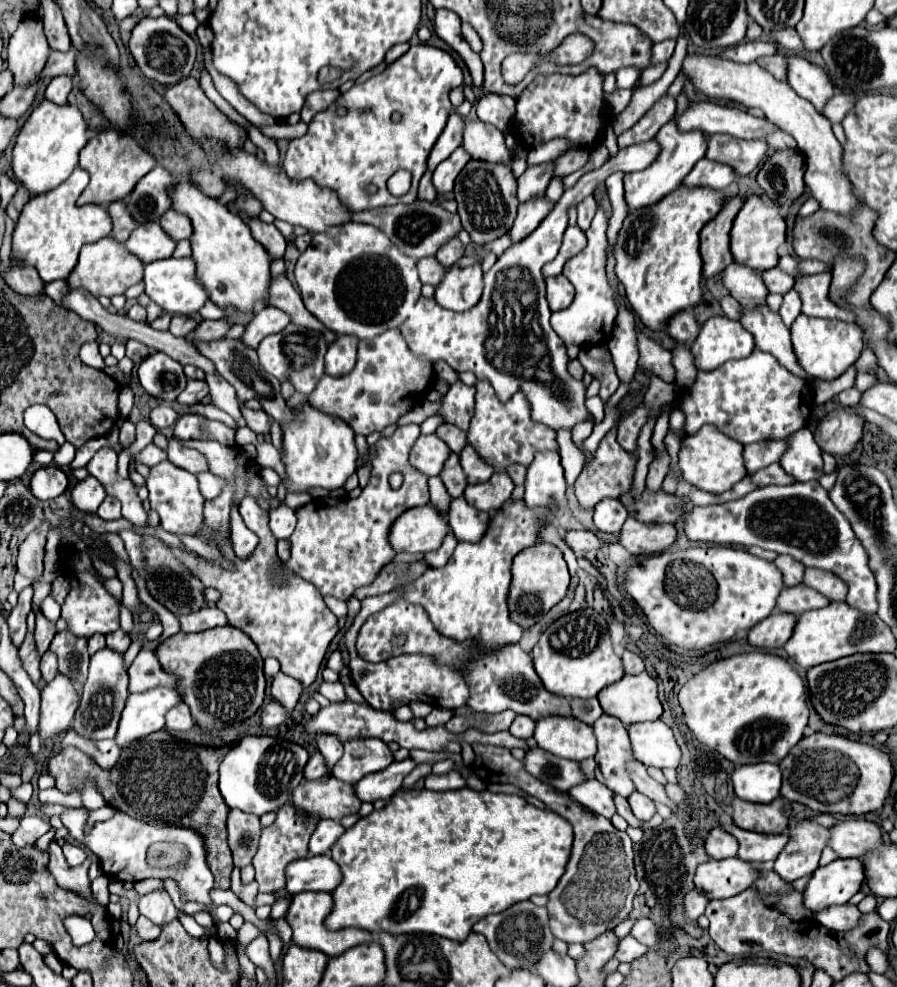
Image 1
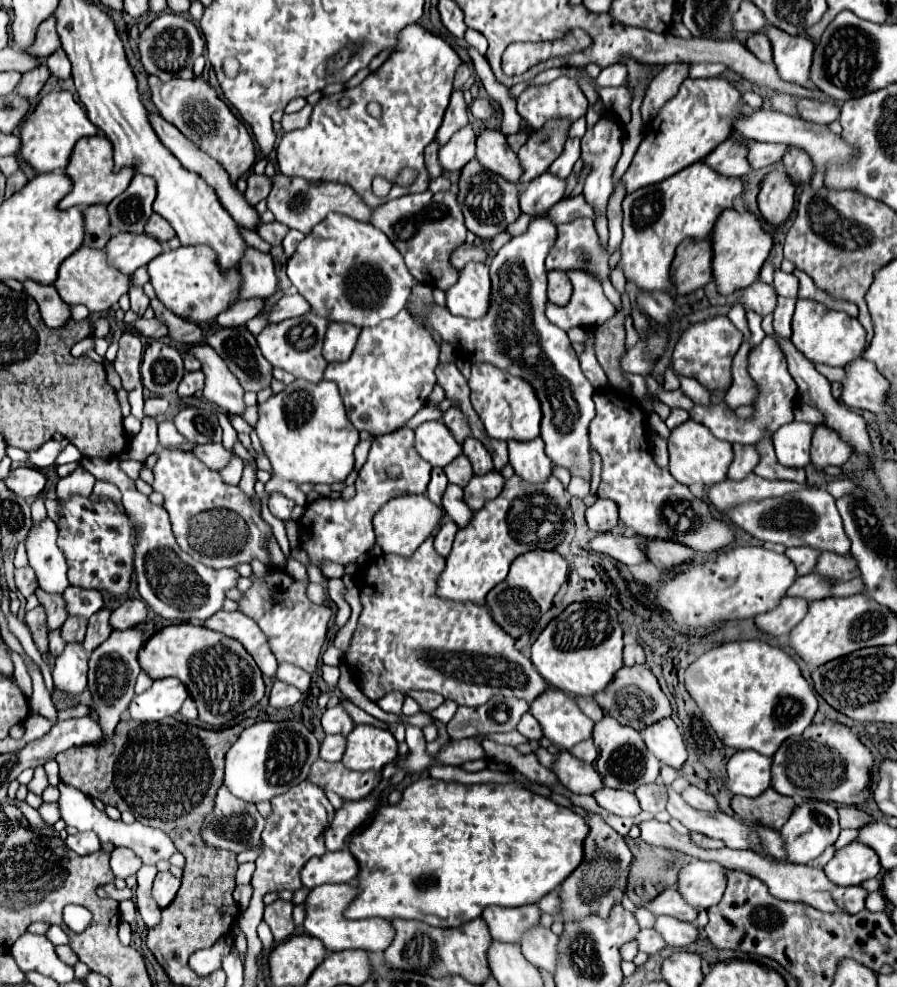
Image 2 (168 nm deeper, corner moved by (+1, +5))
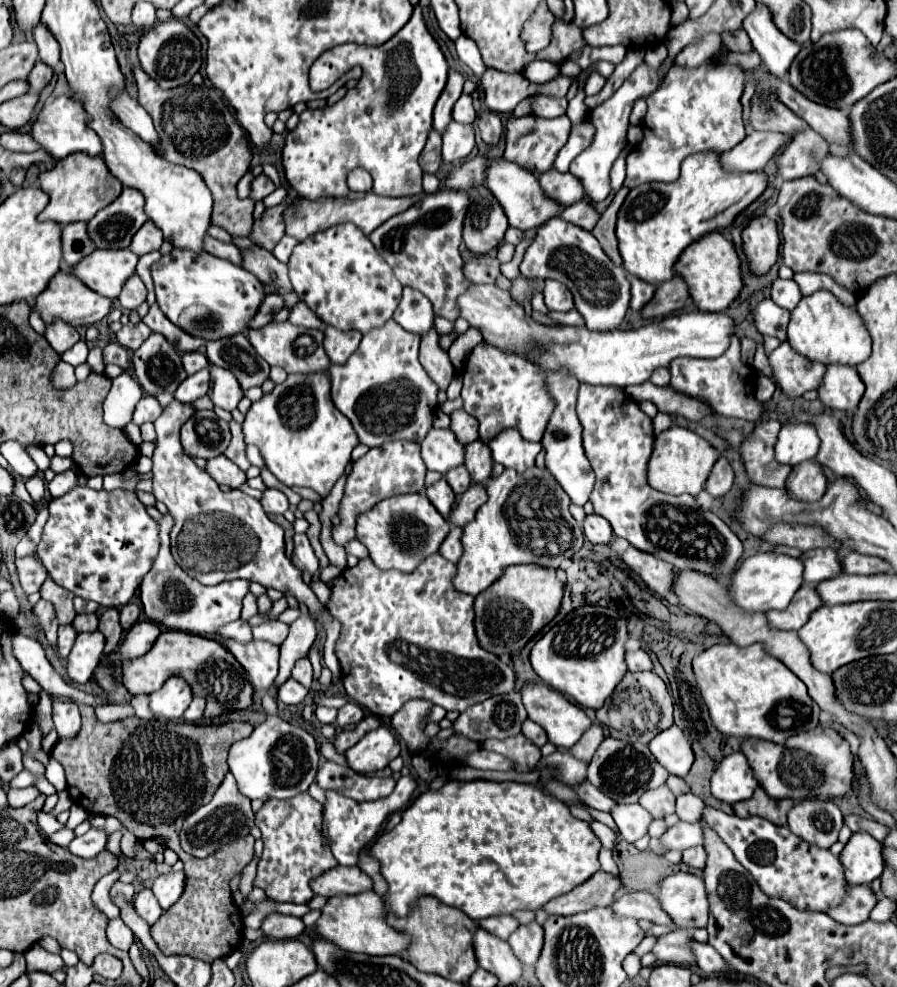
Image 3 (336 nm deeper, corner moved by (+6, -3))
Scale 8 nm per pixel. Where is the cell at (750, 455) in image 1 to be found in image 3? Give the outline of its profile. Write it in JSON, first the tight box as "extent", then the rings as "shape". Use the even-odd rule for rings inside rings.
{"extent":[705,457,735,497],"shape":[[[719,457],[719,461],[713,467],[713,473],[705,485],[705,491],[709,491],[713,497],[723,497],[733,487],[733,481],[735,481],[735,473],[733,473],[731,463],[725,457]]]}

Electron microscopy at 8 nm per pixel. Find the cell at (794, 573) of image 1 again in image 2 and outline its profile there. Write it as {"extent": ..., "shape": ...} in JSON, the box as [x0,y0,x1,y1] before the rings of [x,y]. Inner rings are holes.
{"extent":[786,547,820,575],"shape":[[[790,547],[790,549],[786,549],[786,555],[796,565],[798,575],[812,573],[814,561],[818,561],[818,557],[820,557],[820,553],[816,549],[810,549],[810,547]]]}

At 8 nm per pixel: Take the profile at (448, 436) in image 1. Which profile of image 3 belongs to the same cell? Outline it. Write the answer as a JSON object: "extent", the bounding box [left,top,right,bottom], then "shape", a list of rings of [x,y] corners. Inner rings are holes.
{"extent":[451,409,477,445],"shape":[[[463,409],[453,411],[451,413],[451,431],[455,433],[457,441],[461,441],[461,445],[467,445],[477,439],[477,419],[471,417],[469,413],[465,413]]]}

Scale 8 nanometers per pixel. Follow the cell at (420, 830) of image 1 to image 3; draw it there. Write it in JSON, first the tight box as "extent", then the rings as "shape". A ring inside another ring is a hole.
{"extent":[369,779,601,921],"shape":[[[475,779],[475,781],[449,781],[445,783],[441,789],[433,791],[425,791],[421,793],[419,797],[413,799],[413,803],[403,811],[401,815],[401,823],[397,827],[393,827],[391,831],[385,831],[371,847],[369,847],[369,853],[371,857],[375,857],[379,861],[379,871],[383,875],[383,879],[387,881],[387,899],[385,899],[385,905],[389,909],[389,913],[397,915],[397,917],[405,917],[409,911],[415,909],[417,901],[421,897],[435,897],[437,901],[441,901],[443,905],[449,905],[449,907],[457,907],[461,909],[467,917],[471,917],[473,921],[479,921],[479,919],[485,919],[485,917],[491,917],[491,915],[511,915],[515,911],[521,911],[521,909],[529,909],[529,911],[537,911],[541,909],[541,905],[545,905],[549,899],[553,897],[559,897],[567,891],[571,891],[573,887],[577,887],[579,883],[587,881],[597,869],[599,869],[599,849],[601,849],[601,843],[599,839],[593,835],[593,831],[589,829],[589,825],[585,821],[579,821],[575,819],[571,813],[569,813],[569,807],[555,799],[553,795],[545,793],[543,789],[539,787],[533,787],[533,785],[525,785],[525,783],[515,783],[515,781],[505,781],[505,783],[497,783],[497,781],[483,781],[483,779]]]}

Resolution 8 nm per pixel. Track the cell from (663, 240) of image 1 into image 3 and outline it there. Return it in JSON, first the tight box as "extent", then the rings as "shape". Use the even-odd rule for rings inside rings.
{"extent":[617,153,767,285],"shape":[[[717,153],[687,157],[681,175],[673,183],[645,183],[629,191],[617,213],[617,239],[623,267],[633,277],[659,285],[673,277],[673,267],[681,253],[695,241],[689,231],[721,231],[753,203],[767,185],[765,173],[725,173]]]}

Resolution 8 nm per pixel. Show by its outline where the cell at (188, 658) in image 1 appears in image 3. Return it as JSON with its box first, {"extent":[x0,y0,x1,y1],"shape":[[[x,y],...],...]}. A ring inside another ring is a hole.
{"extent":[123,631,253,721],"shape":[[[163,631],[143,657],[137,657],[123,665],[123,681],[131,695],[149,695],[161,689],[161,685],[171,675],[185,679],[193,691],[193,697],[203,697],[207,701],[205,721],[213,721],[219,715],[247,709],[253,703],[253,685],[247,679],[245,669],[219,641],[209,637],[183,631]]]}

